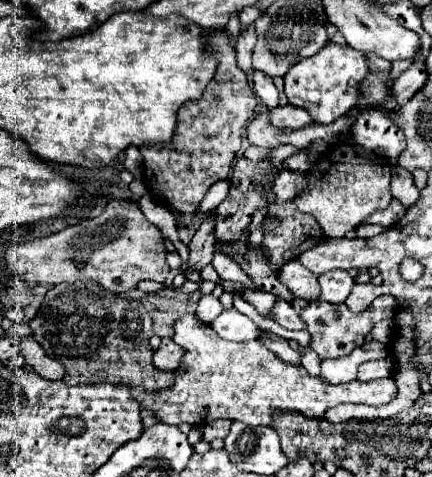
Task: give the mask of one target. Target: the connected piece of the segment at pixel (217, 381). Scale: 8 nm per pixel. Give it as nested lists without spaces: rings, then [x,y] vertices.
[[[185,314],[175,322],[173,340],[185,350],[185,358],[175,370],[175,386],[157,394],[131,388],[131,394],[141,402],[141,408],[151,410],[165,424],[179,426],[187,422],[197,426],[227,418],[241,420],[249,426],[269,426],[271,412],[275,410],[295,410],[307,418],[321,418],[325,410],[341,402],[379,406],[397,394],[393,378],[329,384],[319,376],[309,376],[303,366],[283,362],[277,354],[265,348],[261,340],[239,344],[219,338],[209,324],[197,318],[197,314]]]

